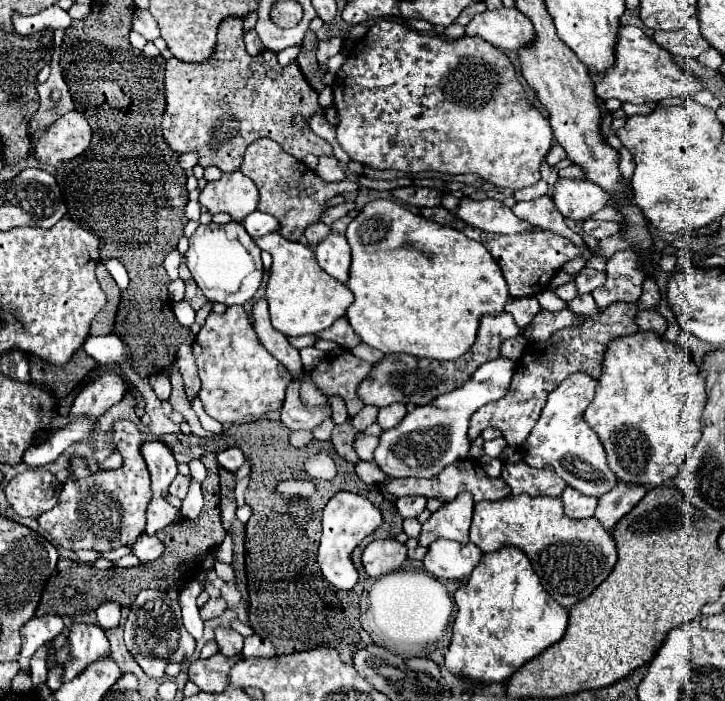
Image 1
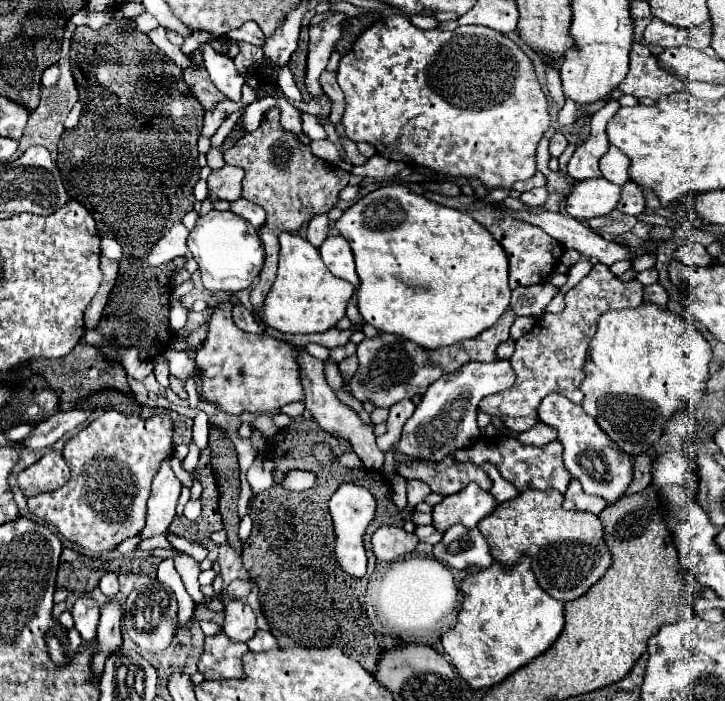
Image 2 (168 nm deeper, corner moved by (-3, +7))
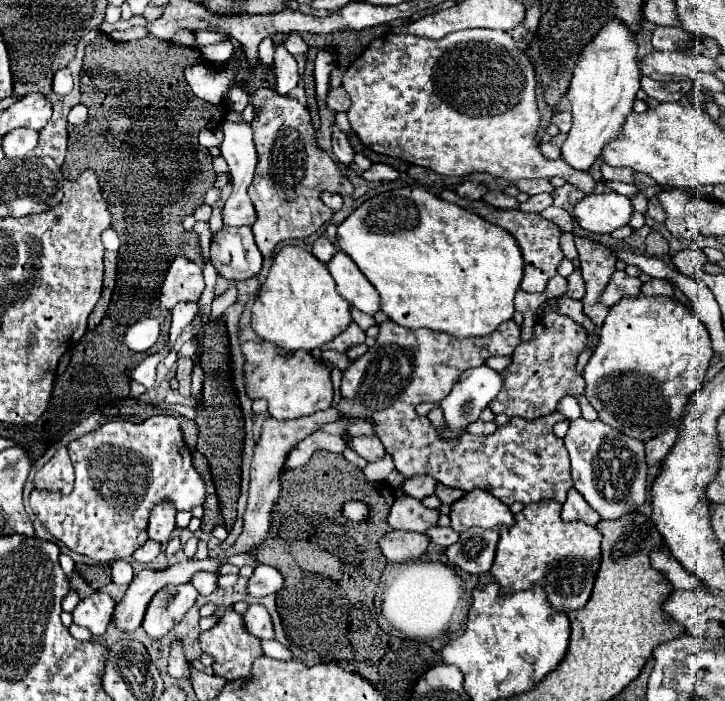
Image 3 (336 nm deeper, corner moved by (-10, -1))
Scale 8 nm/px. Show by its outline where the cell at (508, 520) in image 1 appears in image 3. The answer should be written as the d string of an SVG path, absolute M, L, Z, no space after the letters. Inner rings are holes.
M544 500L528 504L520 514L516 514L514 526L502 526L490 574L502 586L500 590L504 594L528 590L532 584L540 584L548 594L548 602L558 612L570 612L582 608L592 594L596 572L602 562L602 534L596 526L584 522L564 522L560 512L562 506L556 500Z

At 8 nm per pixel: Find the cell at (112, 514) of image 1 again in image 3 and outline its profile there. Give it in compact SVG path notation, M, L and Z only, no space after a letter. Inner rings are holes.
M152 416L144 422L130 422L130 420L110 420L106 424L102 424L100 428L96 428L94 432L90 434L84 434L82 438L74 440L68 444L68 452L70 452L70 460L74 464L74 470L76 470L76 486L72 490L72 494L64 496L64 494L56 494L56 492L40 492L40 490L34 490L30 494L30 508L32 512L40 518L40 522L44 524L44 528L56 538L60 540L64 546L68 546L72 552L76 554L84 554L88 558L92 558L94 562L114 562L114 560L122 560L122 558L130 558L134 554L134 550L138 550L144 540L148 538L148 516L152 512L152 508L160 502L160 500L169 500L174 504L177 511L191 511L191 508L198 506L198 504L204 504L204 482L200 480L200 476L196 474L194 466L192 466L192 454L190 450L186 448L184 444L184 438L182 438L182 430L180 430L180 422L174 418L174 416Z

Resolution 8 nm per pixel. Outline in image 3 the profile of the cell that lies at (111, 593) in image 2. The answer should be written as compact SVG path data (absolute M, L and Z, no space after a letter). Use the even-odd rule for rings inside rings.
M118 560L114 566L112 566L112 582L120 588L128 588L130 582L132 582L134 574L132 574L132 566L126 562L126 560Z

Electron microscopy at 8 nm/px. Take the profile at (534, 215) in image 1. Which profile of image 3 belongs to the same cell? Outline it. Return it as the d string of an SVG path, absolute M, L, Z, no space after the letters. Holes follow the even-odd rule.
M536 194L536 196L528 198L526 202L522 202L520 210L524 210L524 212L542 212L548 206L552 206L552 196L550 194Z

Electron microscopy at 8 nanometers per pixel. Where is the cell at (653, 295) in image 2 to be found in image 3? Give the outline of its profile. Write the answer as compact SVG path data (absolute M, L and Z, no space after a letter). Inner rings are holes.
M652 278L650 282L646 282L642 286L642 294L644 296L674 296L674 288L668 280L658 280L658 278Z

